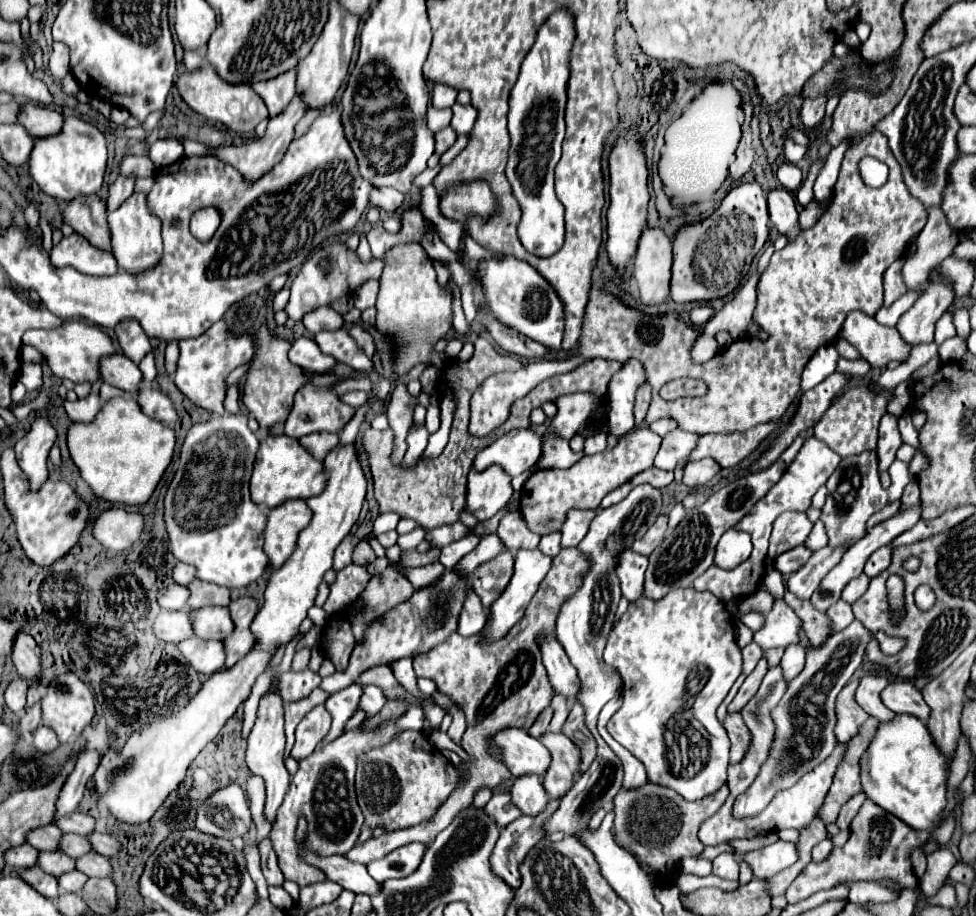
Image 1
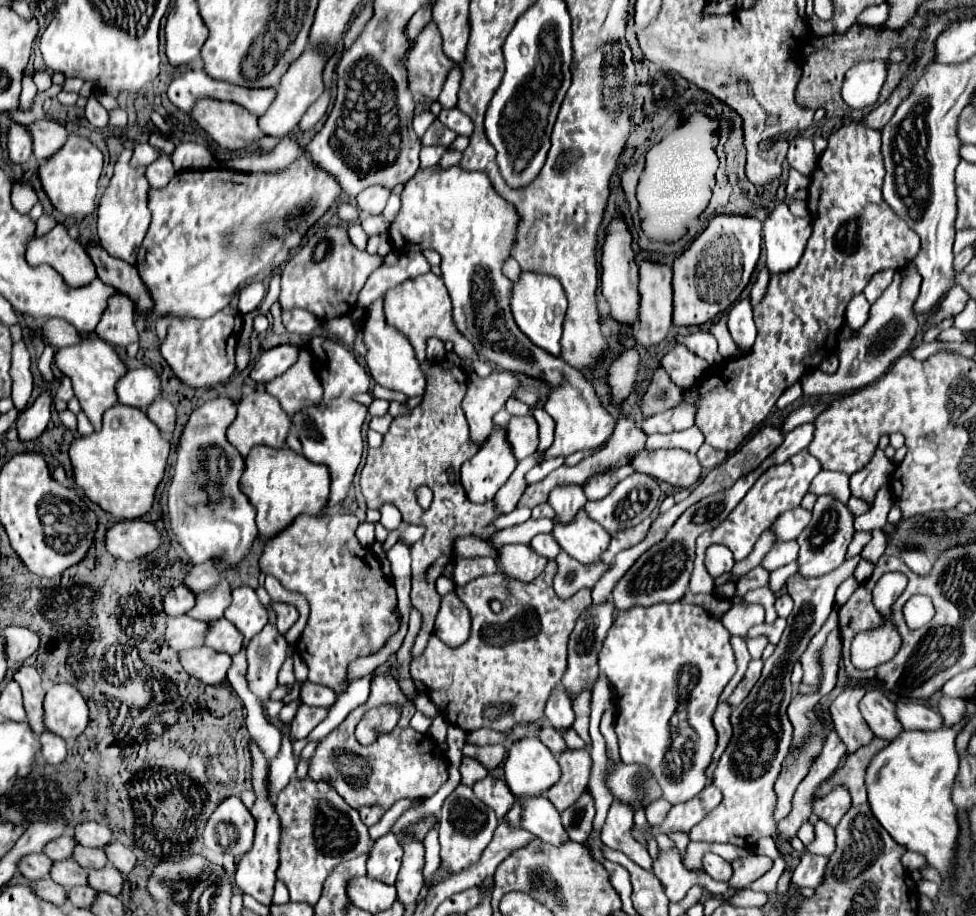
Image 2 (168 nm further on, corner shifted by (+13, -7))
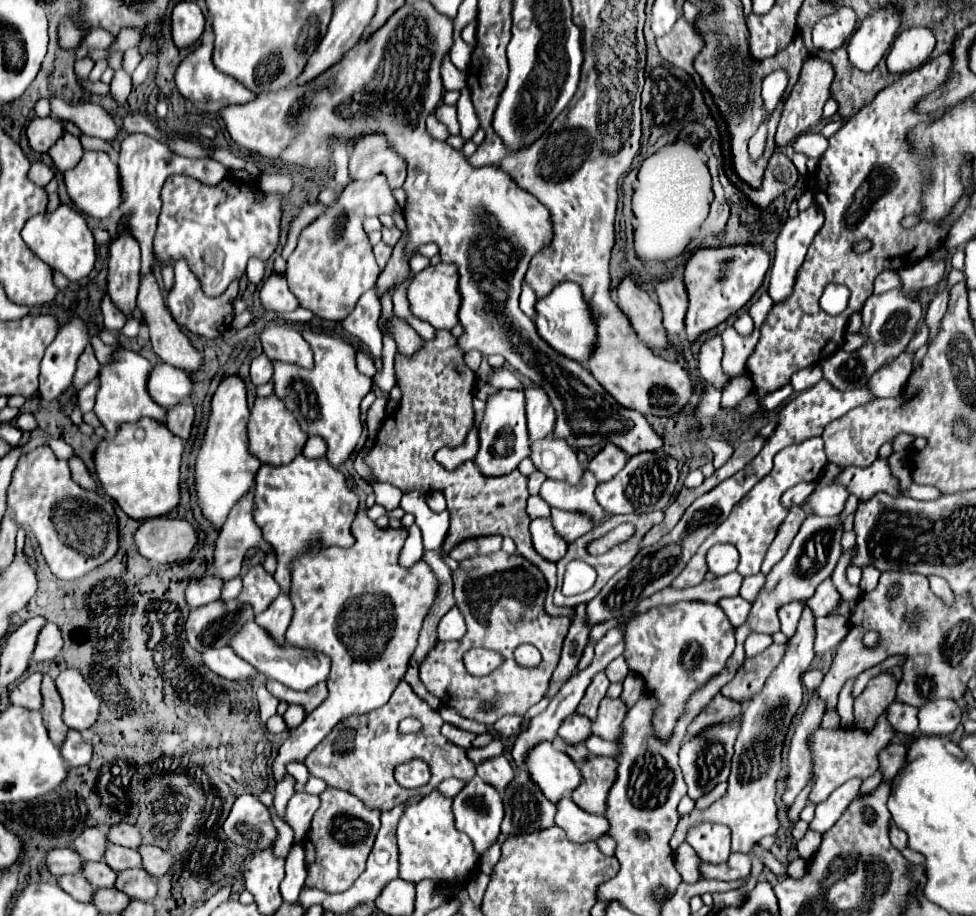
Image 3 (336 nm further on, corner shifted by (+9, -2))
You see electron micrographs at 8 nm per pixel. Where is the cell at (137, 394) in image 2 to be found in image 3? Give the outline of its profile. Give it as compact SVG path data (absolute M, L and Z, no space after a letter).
M167 363L155 365L149 377L149 395L165 409L175 407L183 399L189 399L193 393L193 379Z

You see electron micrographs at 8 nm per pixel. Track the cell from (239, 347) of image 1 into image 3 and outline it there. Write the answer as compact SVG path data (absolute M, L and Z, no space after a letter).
M179 259L175 263L175 281L173 281L173 289L169 291L167 295L167 305L171 309L171 315L173 319L179 323L179 325L185 325L191 333L197 333L201 337L207 337L207 339L213 339L213 337L221 337L231 321L233 321L233 313L231 313L231 303L233 299L237 297L237 289L239 289L239 281L235 279L231 283L231 287L227 287L227 291L223 291L223 295L217 295L217 297L207 297L201 289L201 283L199 279L195 277L195 273L191 273L191 269L187 267L187 261L185 259Z

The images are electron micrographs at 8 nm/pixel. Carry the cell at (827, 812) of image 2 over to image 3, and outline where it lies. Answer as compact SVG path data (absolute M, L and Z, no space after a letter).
M885 713L875 721L871 731L863 731L857 727L837 727L823 729L821 725L809 737L809 751L813 755L813 787L811 787L811 803L825 801L837 787L841 787L851 777L871 777L879 769L879 751L887 747L895 737L895 729L887 721Z

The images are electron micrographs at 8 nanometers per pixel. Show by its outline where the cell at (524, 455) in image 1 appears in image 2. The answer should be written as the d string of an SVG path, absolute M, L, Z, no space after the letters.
M513 416L507 424L507 442L511 444L513 456L523 460L537 450L537 422L533 416Z

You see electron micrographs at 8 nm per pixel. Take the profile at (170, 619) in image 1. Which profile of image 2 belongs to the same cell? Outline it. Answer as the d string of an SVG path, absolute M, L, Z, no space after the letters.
M173 616L165 626L165 642L177 652L185 648L197 648L203 646L205 630L207 622L191 620L189 616Z

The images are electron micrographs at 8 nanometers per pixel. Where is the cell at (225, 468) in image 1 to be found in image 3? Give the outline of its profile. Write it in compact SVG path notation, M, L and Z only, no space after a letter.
M239 375L225 377L211 401L211 417L207 423L207 433L197 457L197 495L199 509L215 525L221 527L231 511L231 507L241 499L255 481L255 473L261 467L259 459L249 453L247 439L247 387Z

